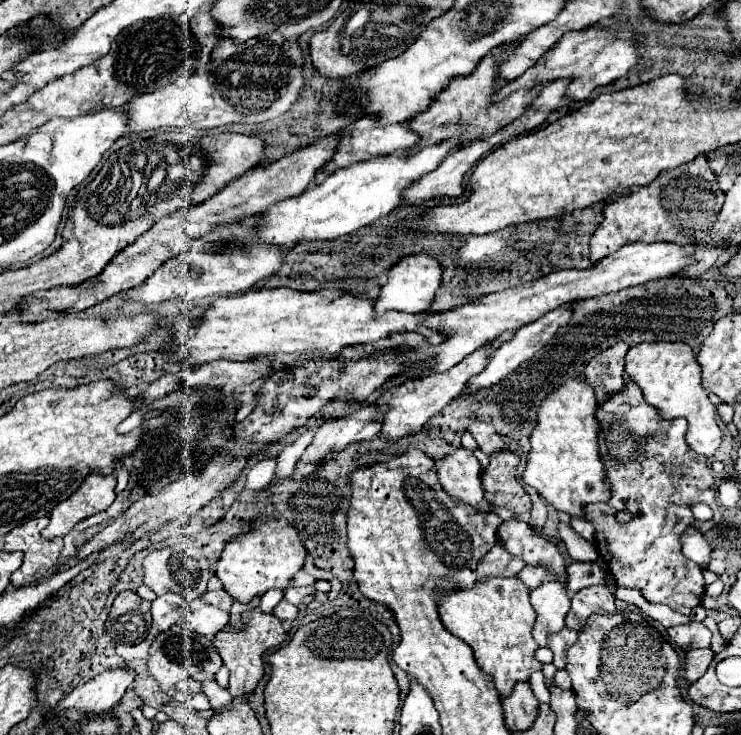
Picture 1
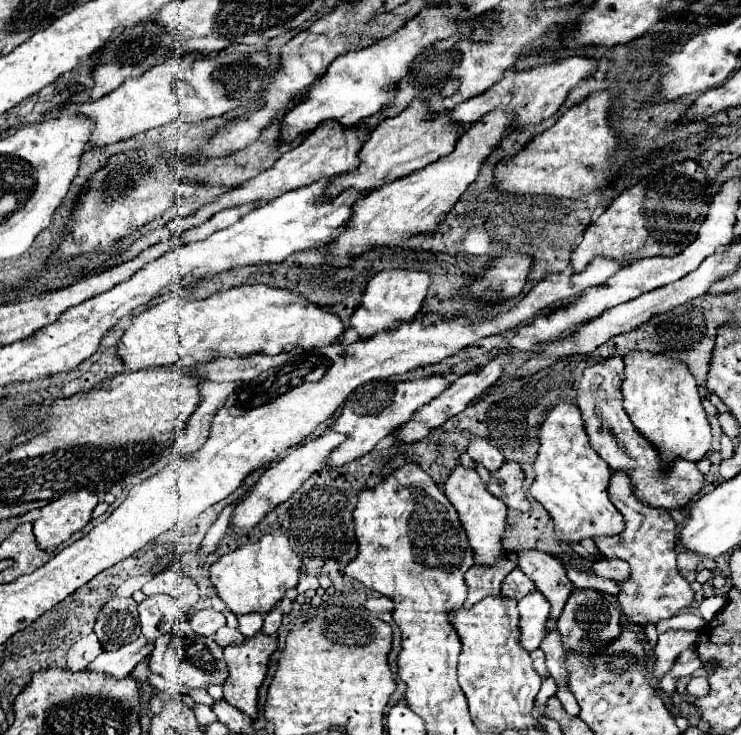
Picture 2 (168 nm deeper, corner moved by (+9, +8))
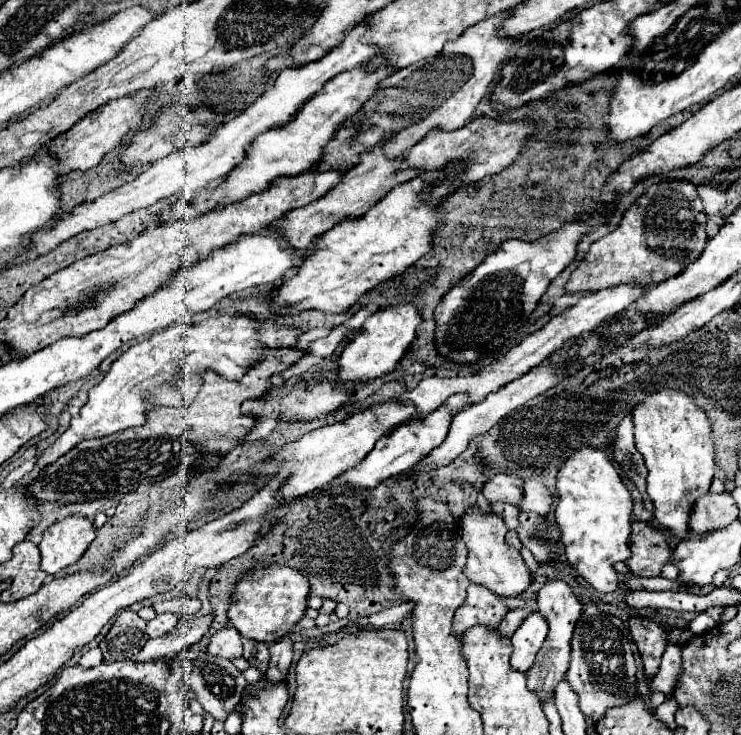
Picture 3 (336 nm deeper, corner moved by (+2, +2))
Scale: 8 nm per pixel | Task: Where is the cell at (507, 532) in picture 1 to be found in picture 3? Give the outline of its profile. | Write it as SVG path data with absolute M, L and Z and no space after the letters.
M550 578L550 580L546 580L546 584L538 592L538 610L548 620L550 632L548 632L548 638L544 640L544 644L542 644L542 648L534 660L534 666L528 670L528 688L536 690L540 694L540 698L544 698L544 696L554 692L554 686L564 678L564 674L568 670L570 638L572 638L576 620L582 614L582 602L572 592L570 584L566 584L564 580L552 580Z

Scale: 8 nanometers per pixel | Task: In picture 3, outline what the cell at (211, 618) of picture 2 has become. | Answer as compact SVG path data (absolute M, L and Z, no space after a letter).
M228 622L228 626L220 628L208 638L208 652L212 656L224 656L228 660L234 656L242 656L242 636Z

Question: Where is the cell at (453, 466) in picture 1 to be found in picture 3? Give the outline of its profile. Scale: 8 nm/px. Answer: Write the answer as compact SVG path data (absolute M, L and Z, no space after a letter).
M474 504L466 508L466 514L460 518L460 526L462 526L462 538L468 548L468 562L464 574L470 578L470 582L482 584L492 592L496 592L498 596L506 596L506 598L522 594L532 578L520 552L506 542L508 528L504 518L494 510L486 512L478 504Z

